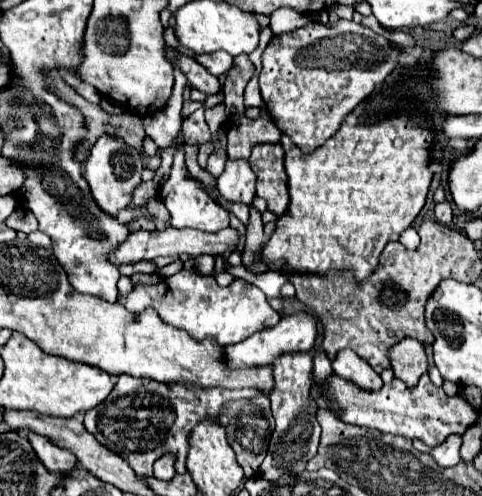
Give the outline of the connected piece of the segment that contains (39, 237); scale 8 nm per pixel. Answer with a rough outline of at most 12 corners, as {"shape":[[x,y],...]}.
{"shape":[[40,230],[30,233],[27,239],[35,247],[50,248],[50,237]]}

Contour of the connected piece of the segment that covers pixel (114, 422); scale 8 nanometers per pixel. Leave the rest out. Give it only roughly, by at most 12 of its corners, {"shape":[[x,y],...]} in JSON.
{"shape":[[120,375],[84,427],[140,477],[186,433],[254,389],[202,389]]}

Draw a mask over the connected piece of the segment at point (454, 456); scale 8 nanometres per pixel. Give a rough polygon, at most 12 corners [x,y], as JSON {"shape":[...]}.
{"shape":[[448,439],[430,455],[440,467],[460,461],[462,439]]}

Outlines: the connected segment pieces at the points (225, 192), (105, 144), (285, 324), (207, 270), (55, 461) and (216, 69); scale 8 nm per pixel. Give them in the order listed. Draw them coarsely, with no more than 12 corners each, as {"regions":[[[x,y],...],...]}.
{"regions":[[[228,159],[216,187],[224,199],[250,205],[256,175],[246,159]],[[102,135],[84,163],[96,205],[110,217],[140,183],[138,151]],[[308,311],[226,347],[228,367],[274,363],[310,351],[318,335]],[[200,255],[194,265],[200,275],[214,273],[214,257]],[[28,433],[28,441],[50,473],[68,473],[78,459],[48,437]],[[226,51],[214,55],[196,55],[196,61],[214,77],[224,75],[232,67]]]}

